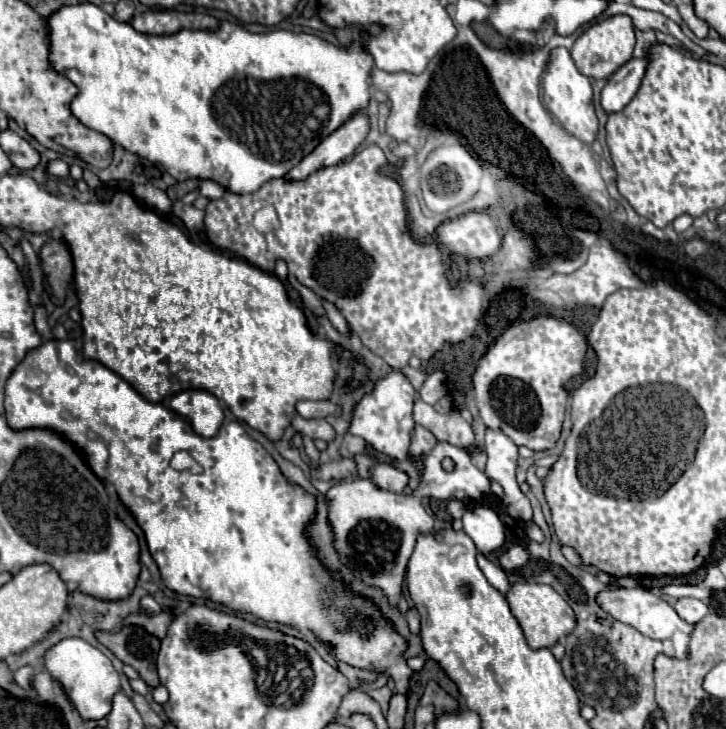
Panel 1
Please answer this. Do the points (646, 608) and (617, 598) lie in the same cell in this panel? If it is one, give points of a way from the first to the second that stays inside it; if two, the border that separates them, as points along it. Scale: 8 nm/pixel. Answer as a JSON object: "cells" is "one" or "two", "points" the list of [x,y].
{"cells":"one","points":[[643,605]]}

